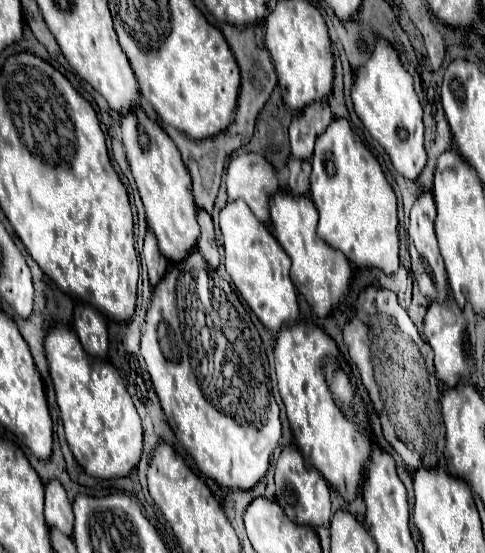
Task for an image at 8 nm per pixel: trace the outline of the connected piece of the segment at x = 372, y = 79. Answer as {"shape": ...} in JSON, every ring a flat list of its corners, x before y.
{"shape":[[384,40,376,42,372,56,358,70,352,88,354,112,374,140,386,150,392,166,408,180,416,180,426,166,422,106,412,86,412,76,398,60,398,52]]}

